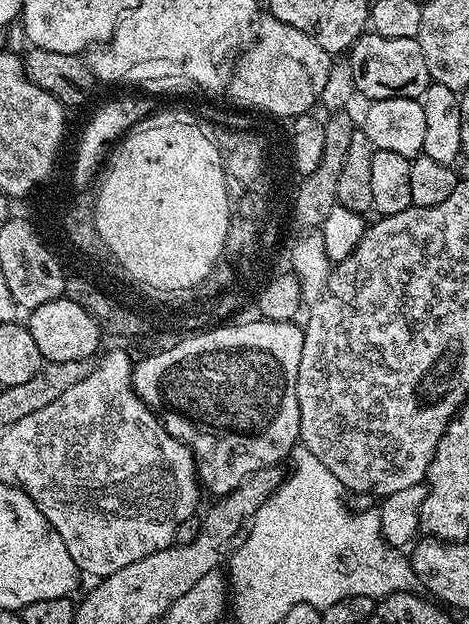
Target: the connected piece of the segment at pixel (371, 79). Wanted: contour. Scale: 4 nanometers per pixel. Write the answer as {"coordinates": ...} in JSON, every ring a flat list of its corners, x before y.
{"coordinates":[[373,31,363,33,349,50,349,64,353,71,355,92,368,102,402,97,422,98,432,84,429,67,425,67,425,55,418,37,389,39,389,35,377,35]]}

